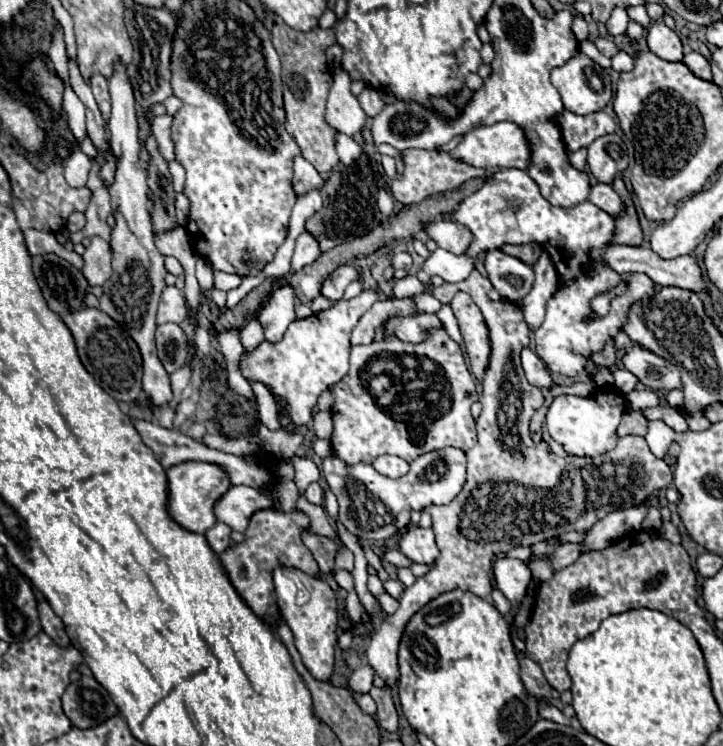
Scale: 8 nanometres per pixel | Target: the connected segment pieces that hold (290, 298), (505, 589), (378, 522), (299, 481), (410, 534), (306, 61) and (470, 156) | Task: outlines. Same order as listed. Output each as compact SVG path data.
M280 281L270 293L266 305L260 309L260 323L264 327L264 337L268 343L282 341L288 325L296 319L294 305L296 305L294 289L286 281Z
M508 557L496 559L494 581L496 581L496 589L502 591L506 599L520 603L524 599L530 579L532 579L532 573L524 561L508 559Z
M456 447L424 453L412 461L408 475L400 479L384 477L368 463L348 467L344 461L332 455L322 461L322 475L332 493L338 497L338 519L346 525L346 529L360 539L386 541L410 523L412 511L420 511L428 505L446 505L462 491L466 483L466 453Z
M294 455L290 461L292 461L294 473L296 473L296 475L294 475L294 483L296 483L298 491L304 495L306 487L308 487L310 483L314 483L314 481L320 479L320 469L318 469L316 463L314 463L312 459L308 459L308 457L298 457L298 455Z
M410 529L400 539L400 551L414 563L434 563L434 559L440 555L436 549L434 533L432 529Z
M276 21L272 27L272 43L282 59L282 81L284 81L284 109L286 109L286 129L292 133L302 149L302 157L310 161L320 173L332 173L340 167L336 153L338 131L330 127L324 119L326 99L332 85L332 75L328 71L326 49L336 43L334 29L314 27L308 33L288 29L284 21Z
M496 123L490 127L478 127L472 129L468 133L462 135L460 143L450 151L450 155L466 165L472 167L496 167L496 169L504 169L504 167L516 167L516 169L528 169L530 165L530 147L528 141L522 133L522 129L516 123Z

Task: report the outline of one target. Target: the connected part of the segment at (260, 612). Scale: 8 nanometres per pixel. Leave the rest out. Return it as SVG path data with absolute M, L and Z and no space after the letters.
M260 509L250 517L250 525L244 531L244 541L228 547L218 555L224 573L228 575L232 587L242 597L242 601L268 625L274 625L280 619L280 611L276 605L272 573L276 567L294 567L304 571L306 575L320 577L320 569L302 543L302 533L310 529L310 519L304 511L292 509L288 513L278 509Z

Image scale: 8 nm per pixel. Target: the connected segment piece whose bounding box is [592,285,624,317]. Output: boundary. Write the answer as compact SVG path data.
M618 285L616 289L612 289L612 291L604 293L604 295L594 297L594 299L592 299L592 311L594 311L594 315L600 315L600 317L602 317L604 313L608 313L610 299L612 299L612 297L616 297L616 295L620 295L620 293L624 293L624 285Z

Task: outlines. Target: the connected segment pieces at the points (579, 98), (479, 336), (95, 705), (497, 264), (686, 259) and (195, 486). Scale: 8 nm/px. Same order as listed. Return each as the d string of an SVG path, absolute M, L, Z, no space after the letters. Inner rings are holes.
M580 51L570 61L566 61L564 65L552 69L550 81L558 89L564 107L568 111L576 113L576 115L588 115L588 113L600 111L612 99L612 81L610 81L610 75L600 65L596 65L590 57L586 57Z
M458 291L450 303L454 317L458 319L458 327L462 333L462 339L466 343L466 353L470 357L472 373L478 381L484 377L484 369L488 367L488 327L484 325L484 317L478 309L478 305L472 301L472 297L464 291Z
M82 675L76 683L70 683L62 695L62 709L72 725L80 729L96 727L102 721L118 715L118 707L110 699L108 691L92 677Z
M500 249L486 251L484 267L488 271L490 283L506 301L512 301L518 305L532 289L532 283L534 283L532 267L524 265L516 257L502 253Z
M610 245L606 249L606 265L610 265L618 273L628 273L628 271L640 271L646 273L656 285L674 285L690 291L704 291L702 283L702 271L692 255L680 255L676 259L662 259L650 248L628 247L628 245Z
M188 461L188 465L176 465L176 469L168 469L168 515L180 527L192 533L206 533L214 523L216 515L212 513L214 503L230 489L228 477L224 477L222 469L216 465L204 465L196 461Z

